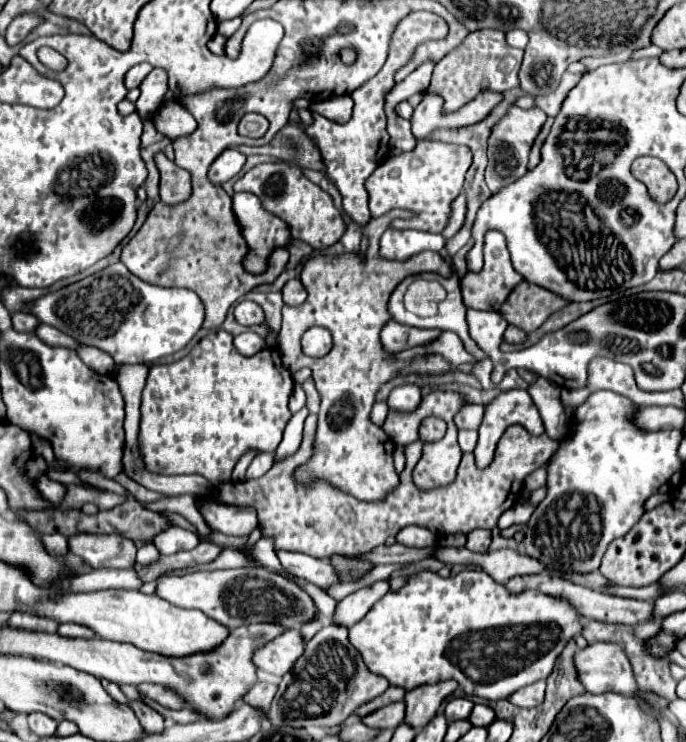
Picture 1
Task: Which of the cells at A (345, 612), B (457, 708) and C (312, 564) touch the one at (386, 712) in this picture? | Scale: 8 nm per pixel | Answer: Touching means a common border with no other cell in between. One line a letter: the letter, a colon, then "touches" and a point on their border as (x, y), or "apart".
A: apart
B: apart
C: apart

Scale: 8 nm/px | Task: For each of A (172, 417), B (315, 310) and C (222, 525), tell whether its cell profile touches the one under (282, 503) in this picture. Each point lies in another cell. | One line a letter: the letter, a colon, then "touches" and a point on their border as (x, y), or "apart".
A: touches (223, 483)
B: touches (329, 483)
C: touches (235, 505)

